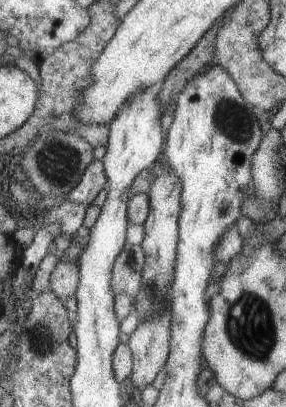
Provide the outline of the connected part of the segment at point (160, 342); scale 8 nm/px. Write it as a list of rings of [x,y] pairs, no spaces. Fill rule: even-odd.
[[[168,304],[166,312],[144,320],[130,336],[128,344],[134,358],[131,380],[141,391],[154,382],[169,360],[172,318],[172,306]]]

